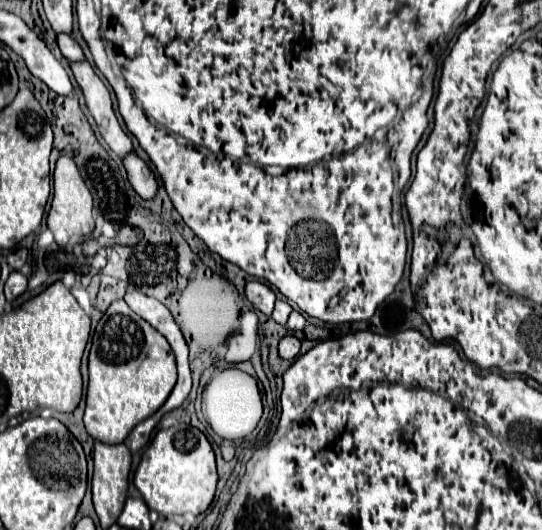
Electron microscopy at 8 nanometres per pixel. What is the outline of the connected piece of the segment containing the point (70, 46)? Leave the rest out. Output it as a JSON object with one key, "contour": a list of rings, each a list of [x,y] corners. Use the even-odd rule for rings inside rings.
{"contour":[[[58,34],[58,46],[60,46],[60,52],[68,60],[84,60],[82,48],[78,46],[78,42],[74,42],[74,38],[70,34]]]}

